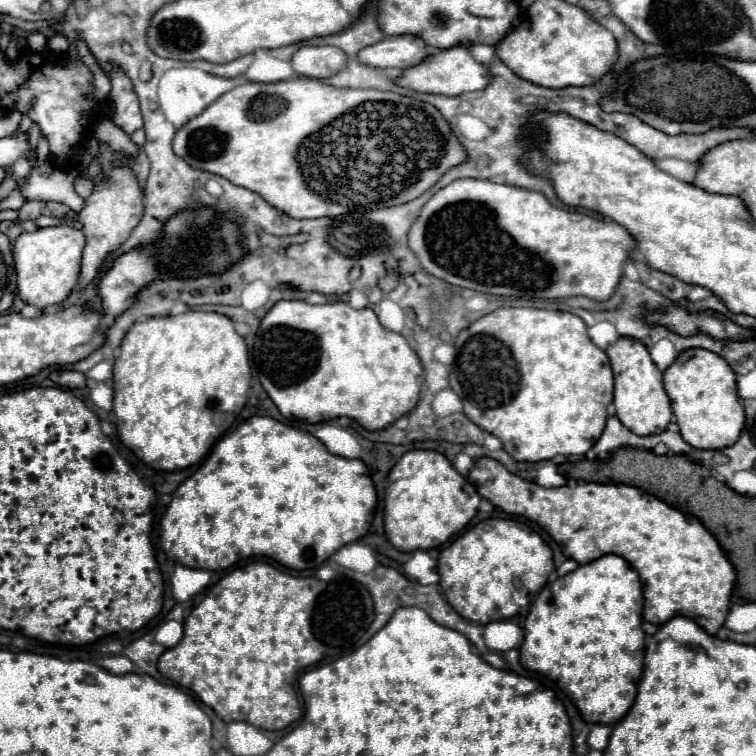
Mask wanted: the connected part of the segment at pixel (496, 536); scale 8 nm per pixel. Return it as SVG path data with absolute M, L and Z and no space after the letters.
M503 518L479 522L439 554L441 592L457 614L481 626L519 614L547 584L553 570L553 554L543 538L529 526Z

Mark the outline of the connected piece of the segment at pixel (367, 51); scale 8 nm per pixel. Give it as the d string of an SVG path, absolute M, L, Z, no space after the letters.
M411 35L383 38L377 44L359 50L357 60L373 68L407 68L421 62L427 56L421 38Z

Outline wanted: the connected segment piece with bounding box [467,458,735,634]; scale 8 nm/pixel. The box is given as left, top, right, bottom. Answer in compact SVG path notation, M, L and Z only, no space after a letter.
M493 458L475 460L467 480L499 510L537 522L561 544L563 554L579 564L593 562L605 554L625 558L643 582L643 620L659 626L675 616L685 616L709 634L723 626L735 570L717 540L695 516L685 516L641 488L625 484L579 482L573 488L543 488L511 474Z

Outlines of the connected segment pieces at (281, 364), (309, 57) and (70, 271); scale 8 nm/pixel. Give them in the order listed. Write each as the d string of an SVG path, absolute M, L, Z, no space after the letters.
M359 290L347 294L353 308L347 302L331 300L331 296L311 292L307 296L309 304L303 300L277 302L257 330L255 370L265 392L285 418L317 424L347 416L367 430L381 430L415 408L419 390L427 379L418 355L397 334L405 328L405 312L391 300L381 300L373 312L365 308L367 298Z
M301 46L289 62L299 76L327 78L337 74L345 60L347 56L335 46Z
M53 226L39 228L35 232L23 232L13 246L19 298L39 310L61 304L77 286L83 248L85 234L71 226Z

